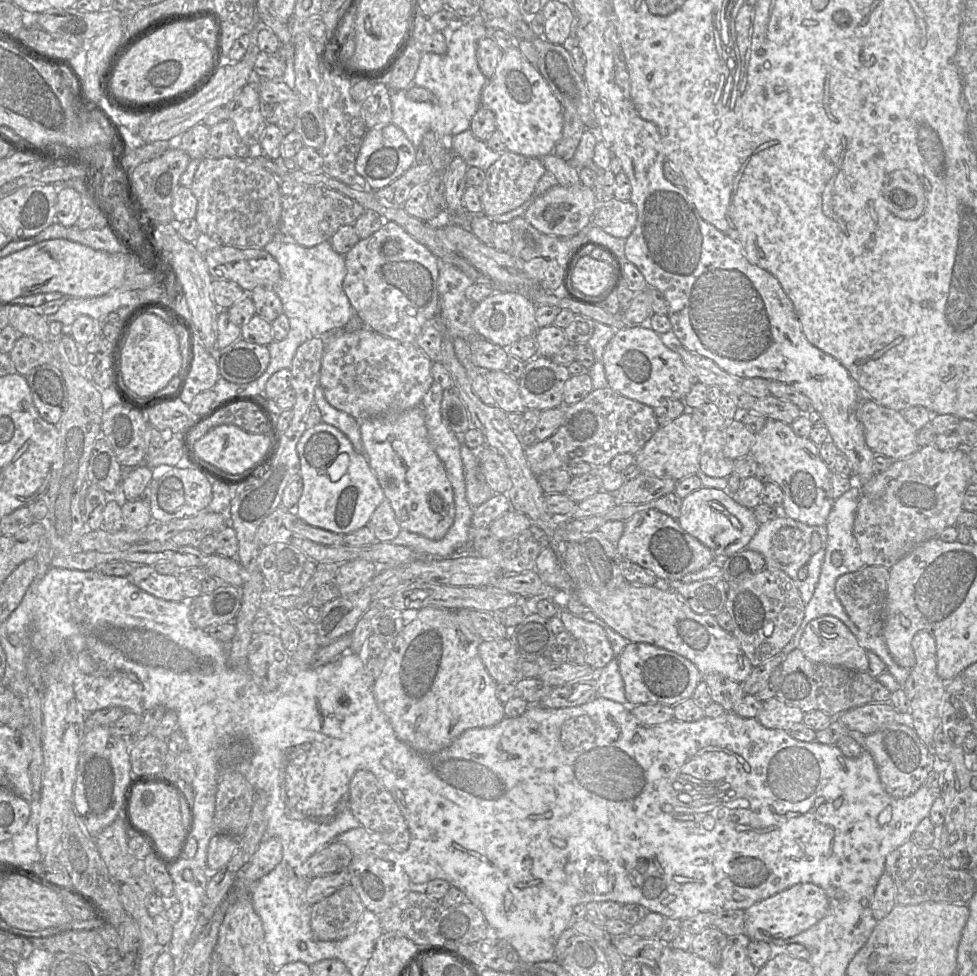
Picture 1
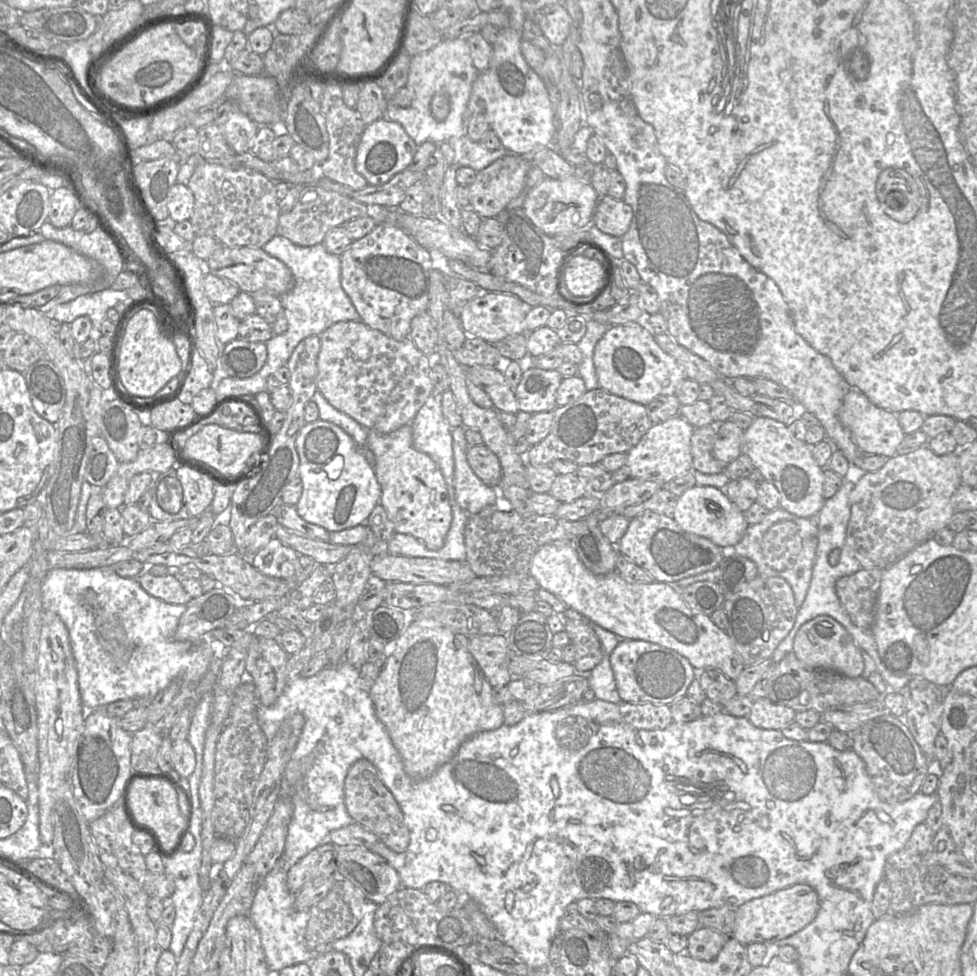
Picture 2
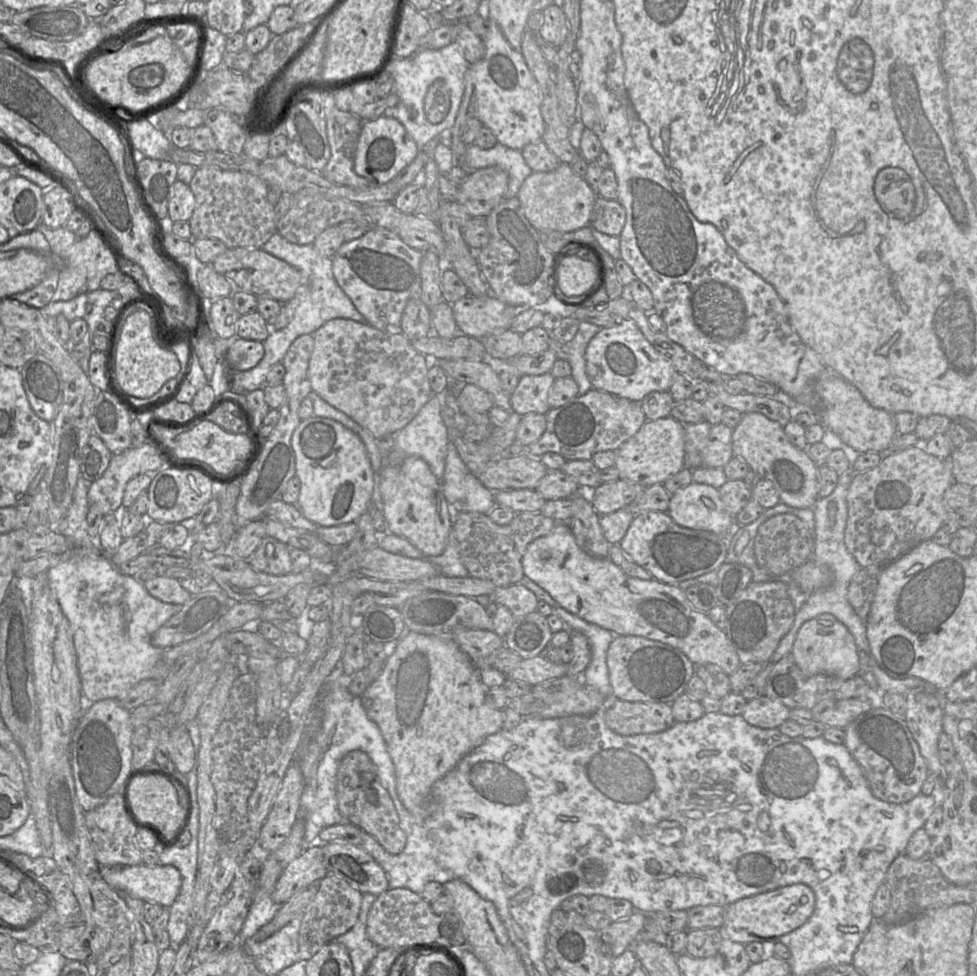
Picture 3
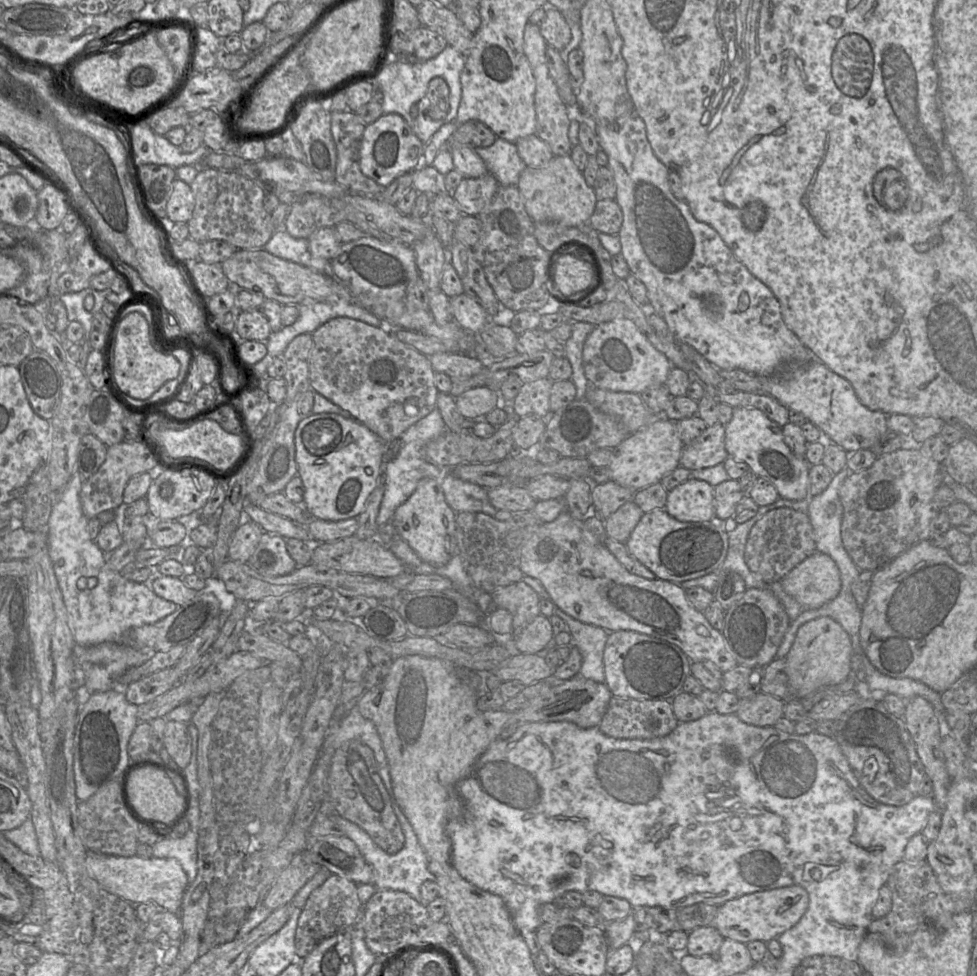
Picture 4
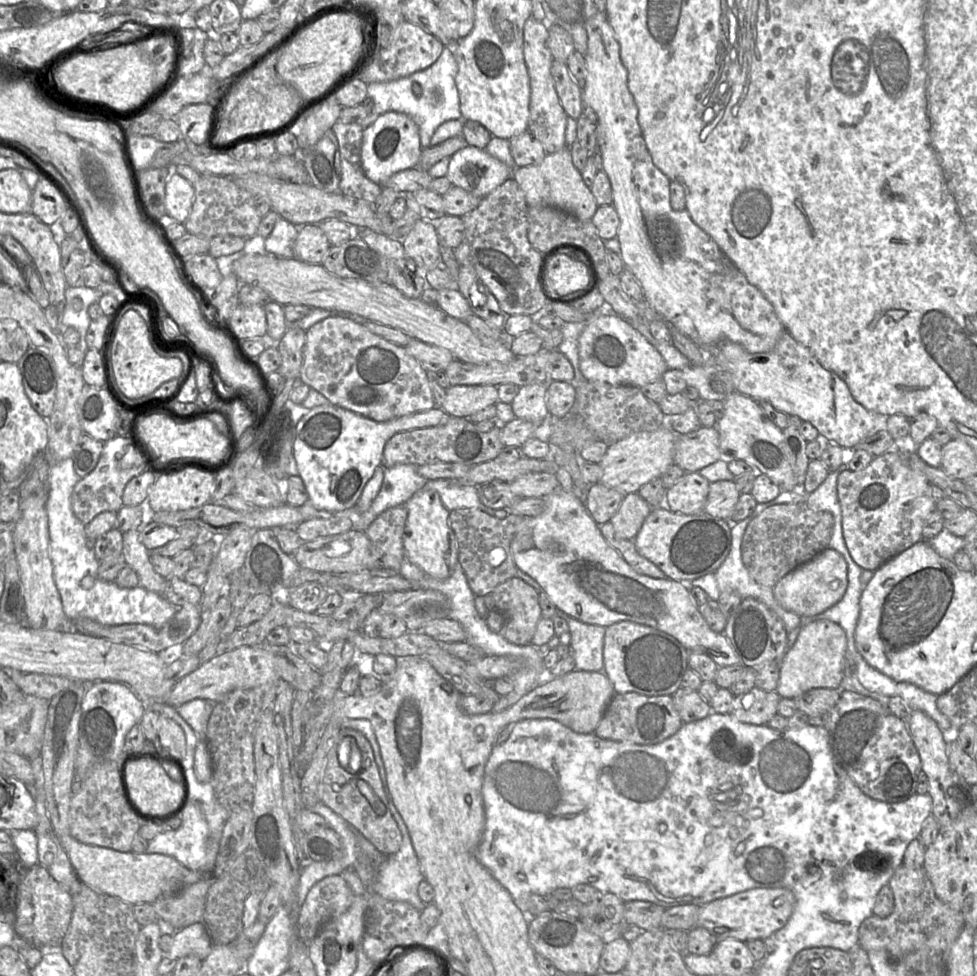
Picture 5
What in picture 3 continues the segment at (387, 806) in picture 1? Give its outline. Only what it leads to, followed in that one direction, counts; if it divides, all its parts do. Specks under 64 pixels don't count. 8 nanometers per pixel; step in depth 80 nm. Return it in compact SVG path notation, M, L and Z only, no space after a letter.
M353 750L341 760L336 775L336 797L338 809L345 821L373 836L388 853L397 855L403 851L407 841L406 833L400 826L399 816L388 791L380 783L375 765L365 752Z

